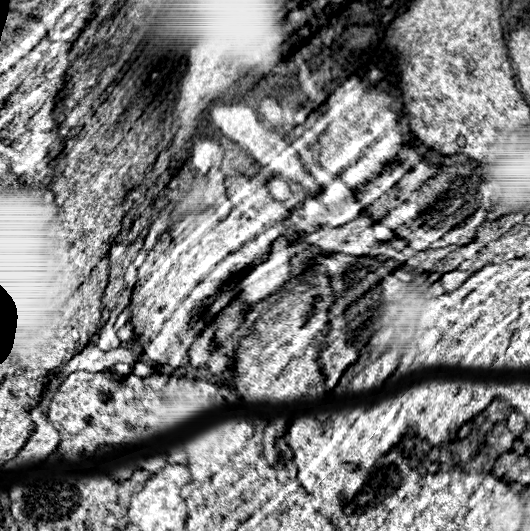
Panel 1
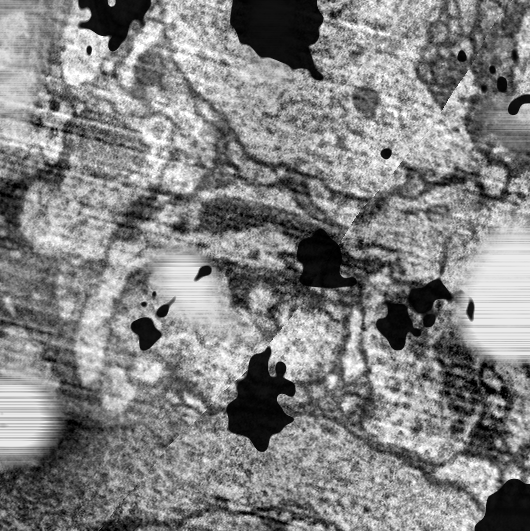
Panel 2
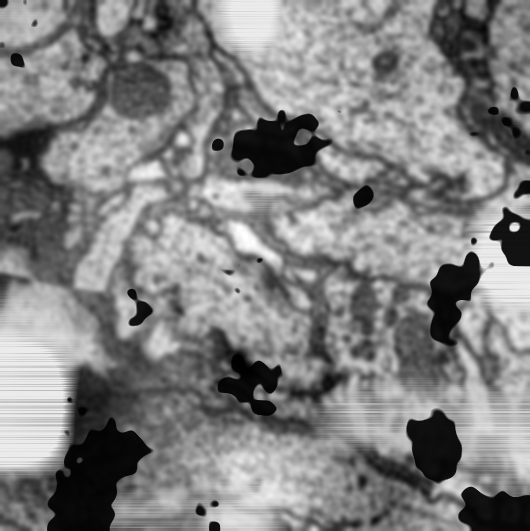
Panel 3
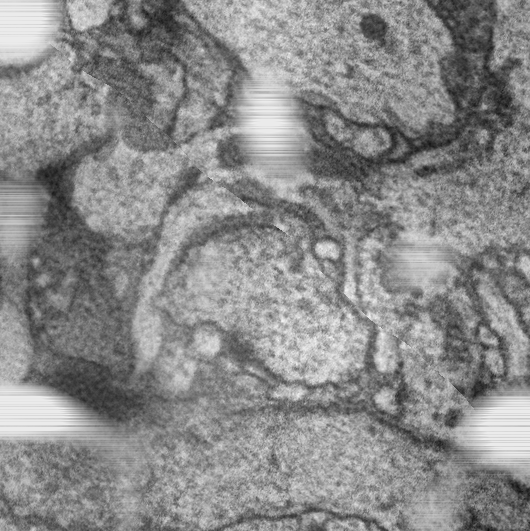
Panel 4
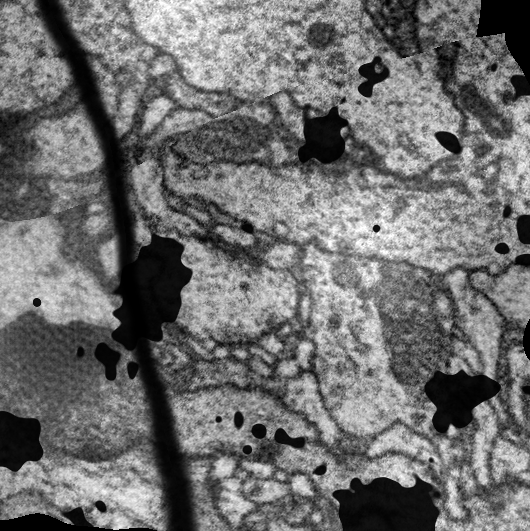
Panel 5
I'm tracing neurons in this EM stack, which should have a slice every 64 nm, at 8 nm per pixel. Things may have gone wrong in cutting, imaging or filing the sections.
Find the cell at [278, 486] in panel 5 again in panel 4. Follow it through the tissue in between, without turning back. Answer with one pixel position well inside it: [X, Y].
[338, 529]

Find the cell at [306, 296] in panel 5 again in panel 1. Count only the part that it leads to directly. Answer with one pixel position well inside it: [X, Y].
[141, 369]

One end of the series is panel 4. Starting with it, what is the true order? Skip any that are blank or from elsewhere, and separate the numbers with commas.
4, 2, 3, 1, 5

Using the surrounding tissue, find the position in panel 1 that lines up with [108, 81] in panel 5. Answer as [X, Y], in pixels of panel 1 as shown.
[444, 244]

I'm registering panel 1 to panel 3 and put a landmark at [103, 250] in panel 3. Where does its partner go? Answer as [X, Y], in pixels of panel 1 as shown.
[261, 136]

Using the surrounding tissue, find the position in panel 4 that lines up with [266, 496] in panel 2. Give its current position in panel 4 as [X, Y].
[305, 497]

